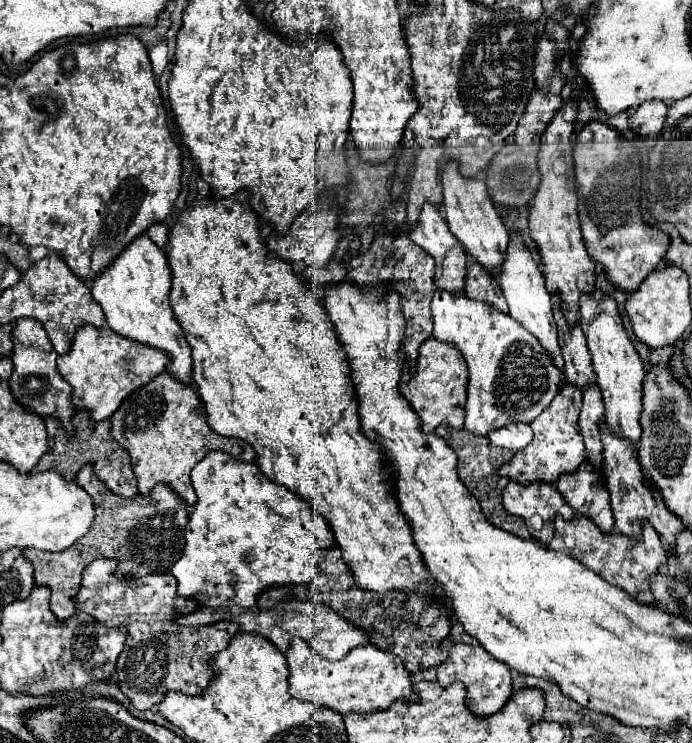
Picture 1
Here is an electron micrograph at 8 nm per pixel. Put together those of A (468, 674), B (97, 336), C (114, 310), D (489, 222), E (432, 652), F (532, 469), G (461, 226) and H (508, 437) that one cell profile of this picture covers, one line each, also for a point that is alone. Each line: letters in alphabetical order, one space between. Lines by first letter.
A
B
C
D G
E
F
H

